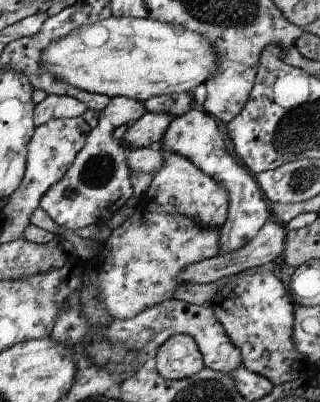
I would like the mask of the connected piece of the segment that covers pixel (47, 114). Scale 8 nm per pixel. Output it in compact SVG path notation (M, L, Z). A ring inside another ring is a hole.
M47 95L37 105L34 116L34 125L43 126L49 120L59 120L71 117L82 117L87 110L80 100L63 95Z

